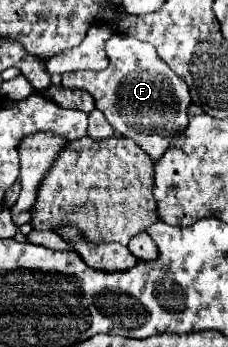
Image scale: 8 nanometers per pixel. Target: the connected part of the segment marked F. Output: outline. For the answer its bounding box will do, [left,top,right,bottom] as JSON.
[62,35,188,161]

